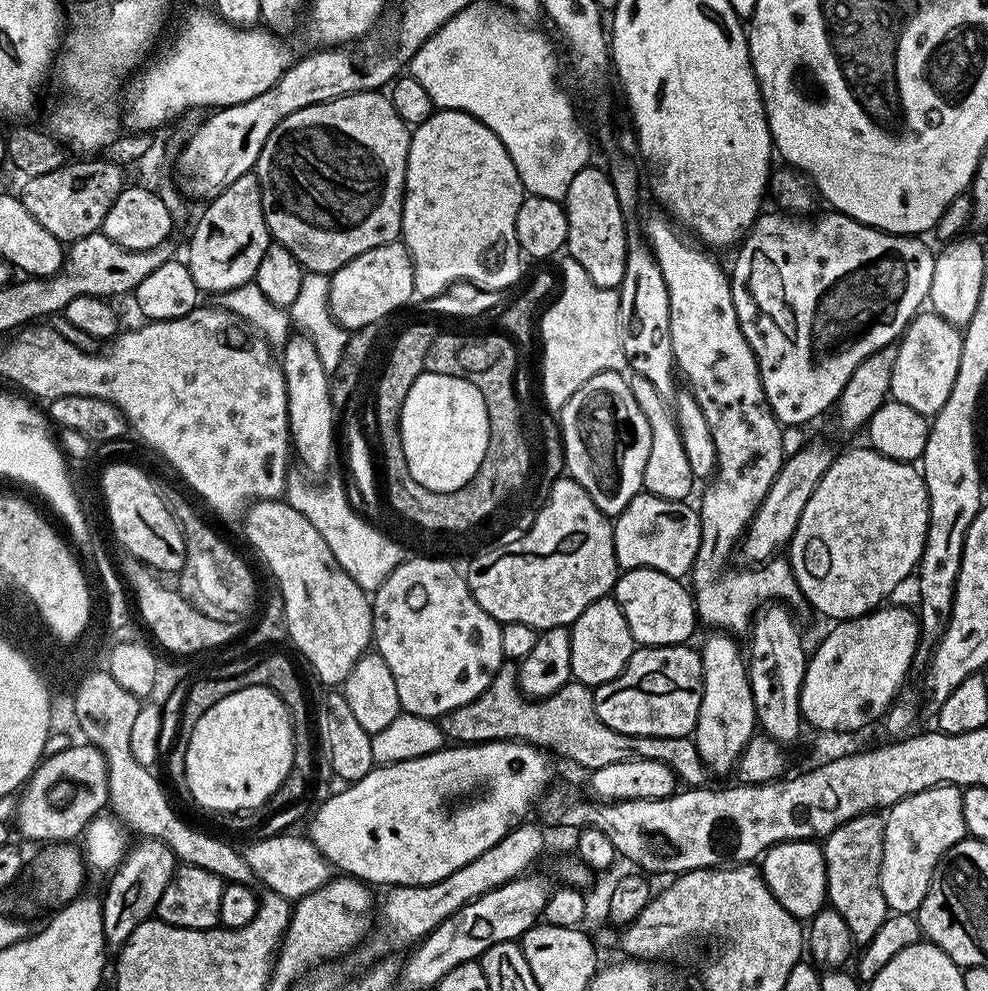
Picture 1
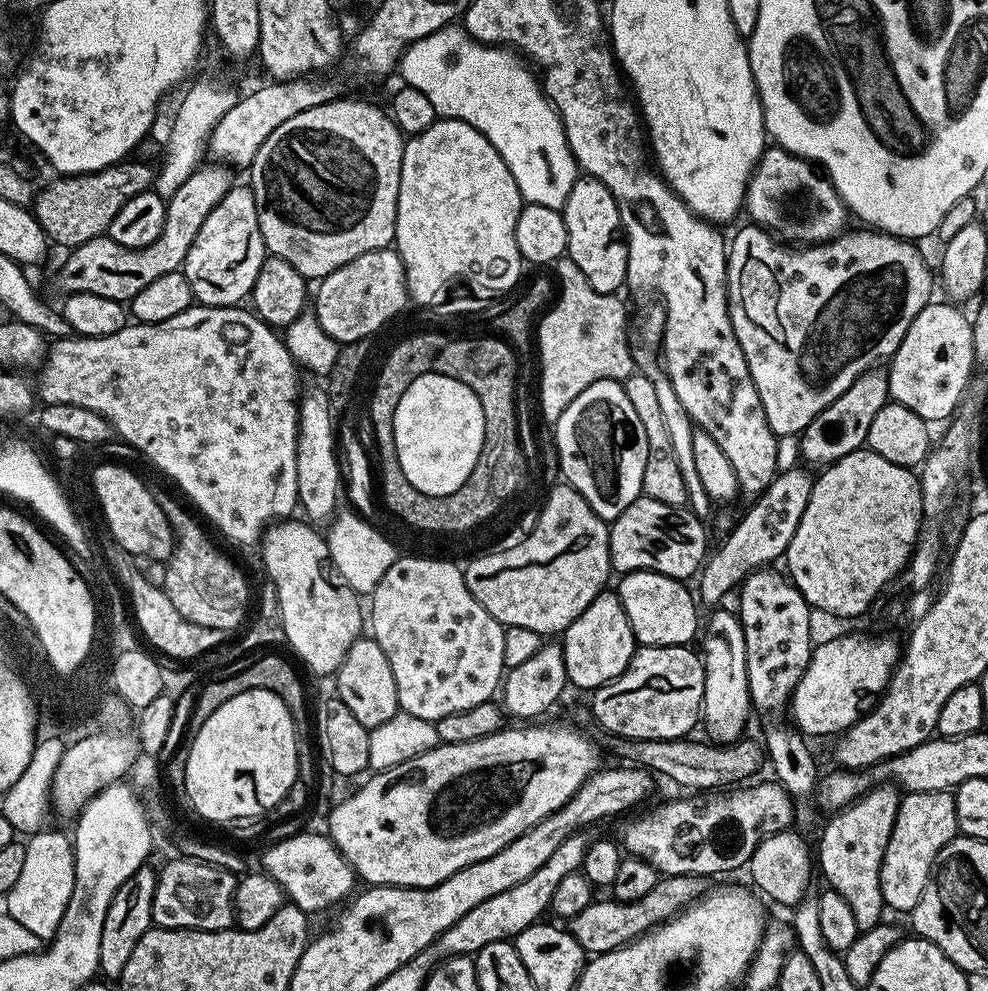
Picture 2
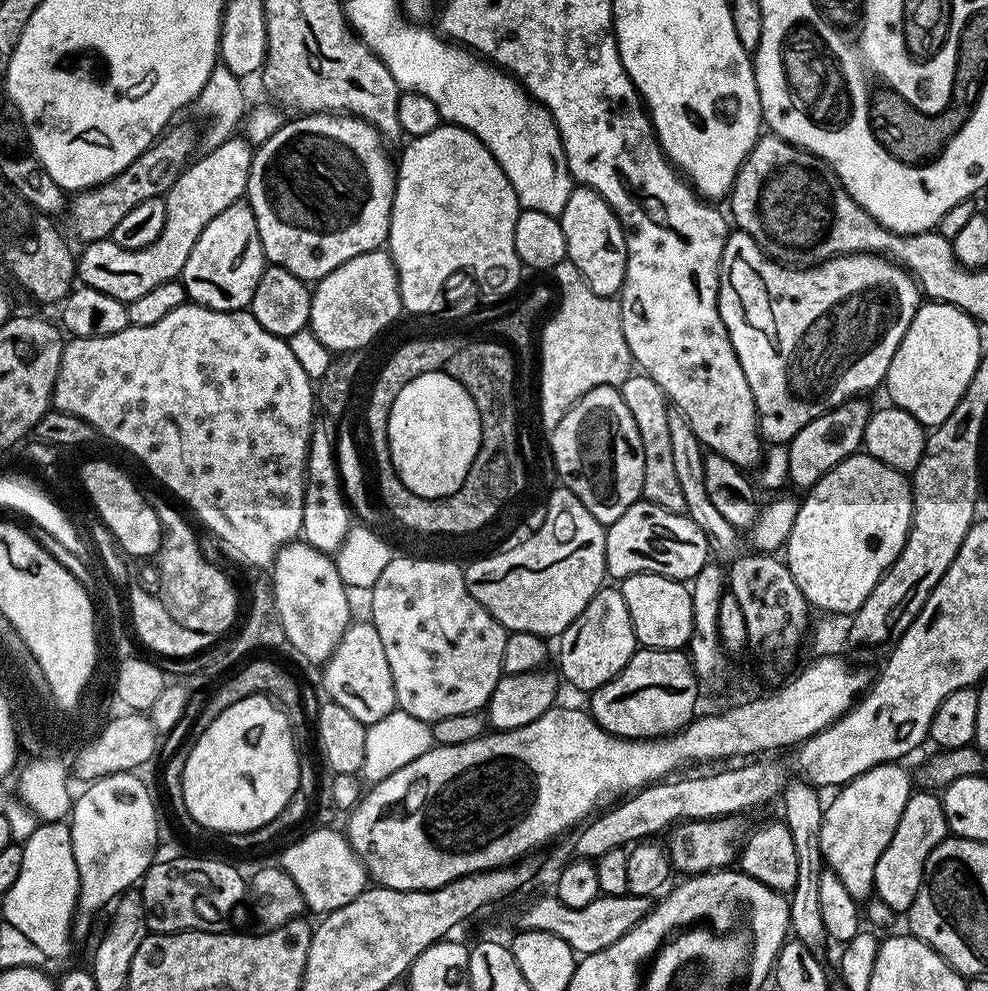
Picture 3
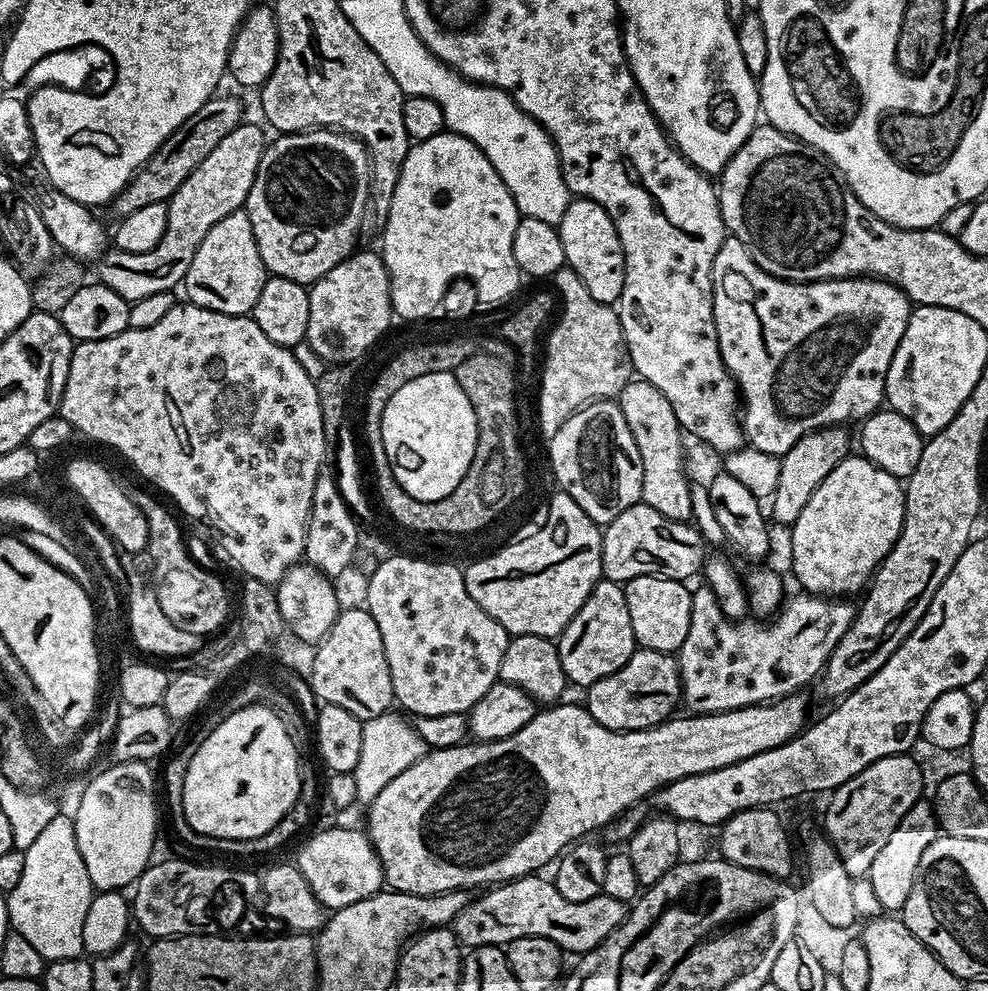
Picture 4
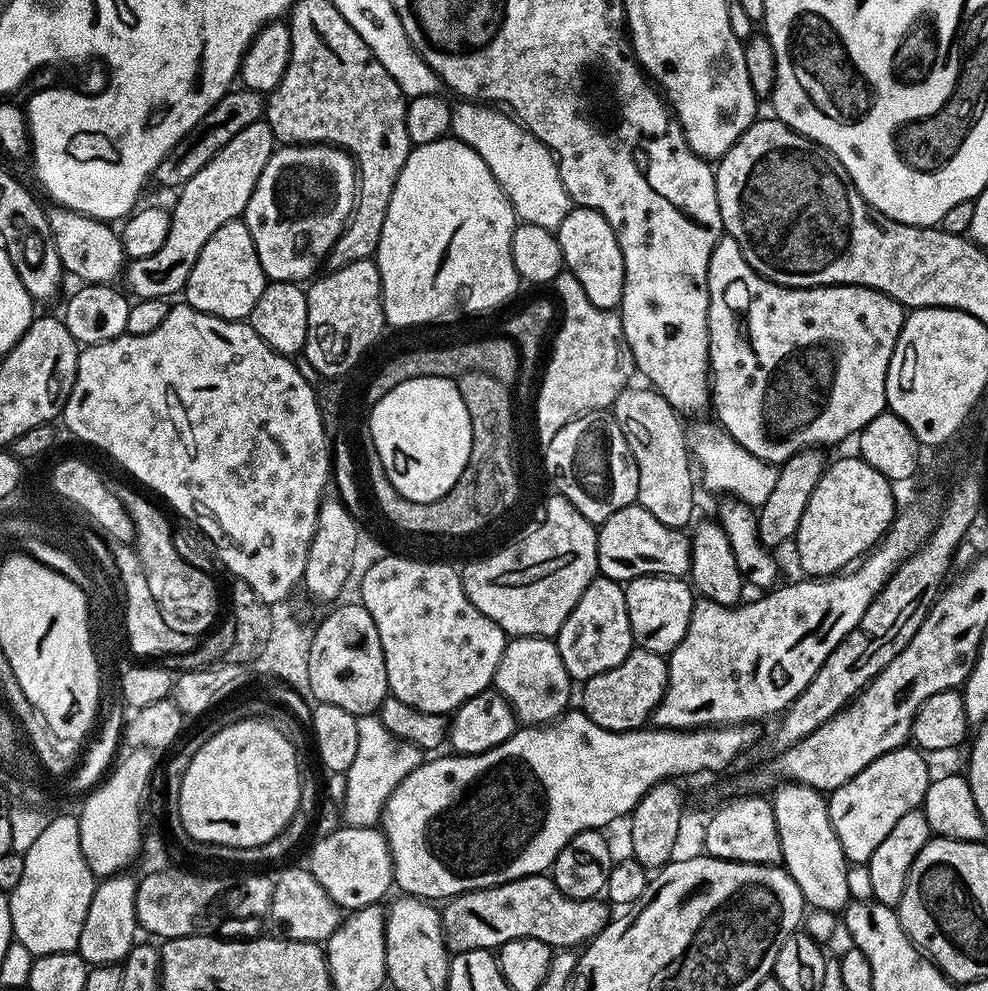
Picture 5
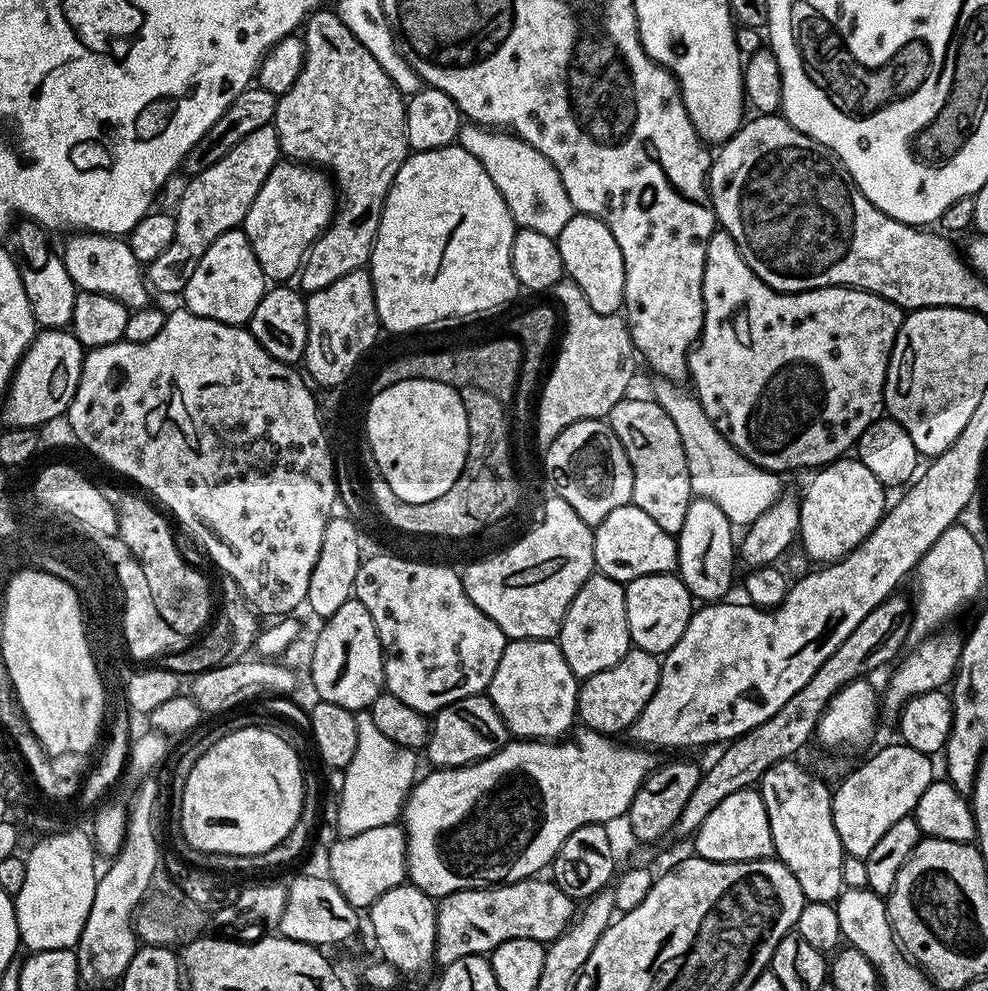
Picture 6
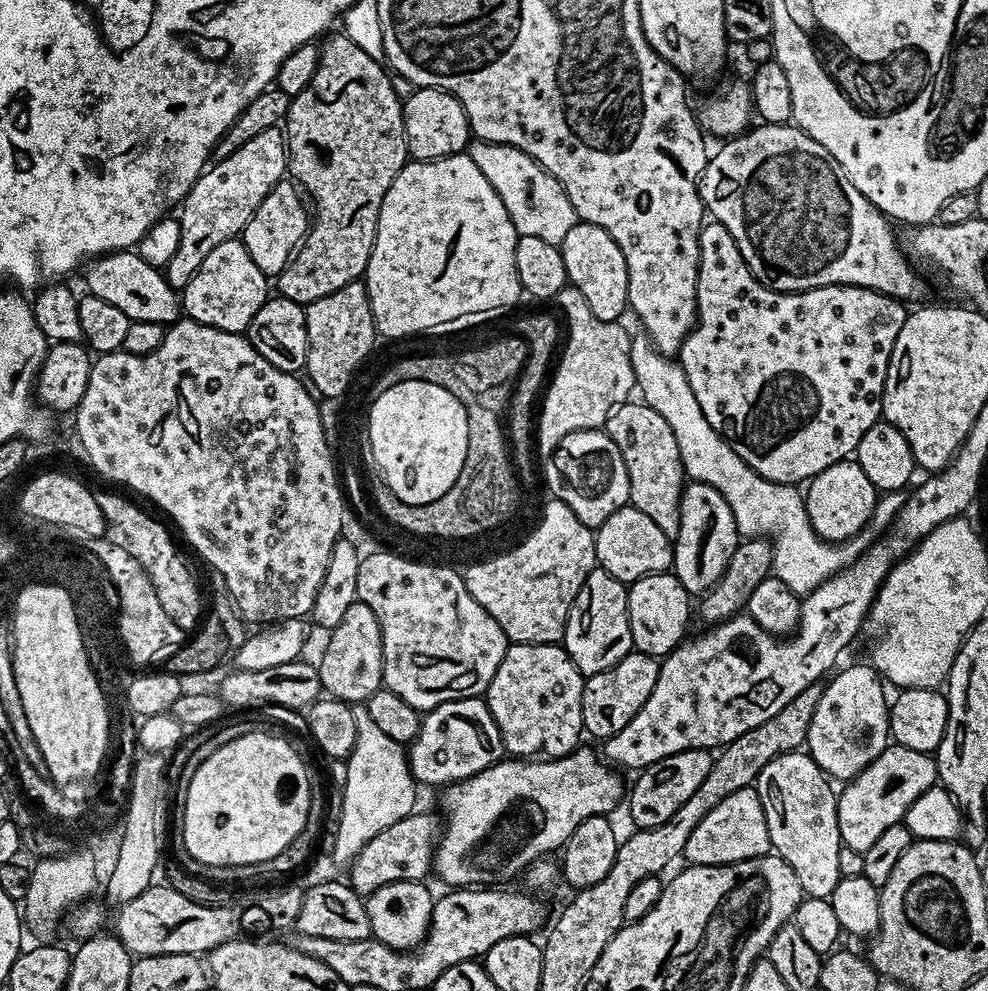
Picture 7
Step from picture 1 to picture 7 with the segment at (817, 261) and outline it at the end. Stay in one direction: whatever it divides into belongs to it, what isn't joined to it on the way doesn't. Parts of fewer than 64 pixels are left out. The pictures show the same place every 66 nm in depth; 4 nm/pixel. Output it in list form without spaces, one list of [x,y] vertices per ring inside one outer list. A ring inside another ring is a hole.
[[[708,222],[700,230],[696,327],[689,332],[684,345],[680,347],[678,363],[684,367],[684,373],[690,382],[690,390],[694,390],[694,398],[698,398],[702,414],[706,414],[706,422],[714,426],[717,434],[736,451],[738,458],[742,458],[742,462],[749,464],[762,478],[779,484],[799,485],[801,482],[811,480],[822,470],[834,466],[839,460],[849,459],[855,453],[862,434],[866,434],[866,430],[870,430],[870,426],[874,426],[881,419],[890,354],[894,350],[898,330],[902,330],[907,317],[905,305],[895,296],[883,296],[881,292],[869,288],[854,288],[850,284],[835,284],[805,292],[776,292],[767,284],[763,284],[746,266],[730,230],[726,230],[726,226],[721,224]]]

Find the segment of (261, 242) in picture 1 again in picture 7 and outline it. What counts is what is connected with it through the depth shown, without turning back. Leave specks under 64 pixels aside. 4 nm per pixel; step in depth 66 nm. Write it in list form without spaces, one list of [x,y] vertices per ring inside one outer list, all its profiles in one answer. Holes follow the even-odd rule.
[[[243,239],[227,240],[222,246],[214,246],[210,254],[198,266],[198,274],[182,290],[182,312],[187,319],[197,320],[206,326],[214,326],[227,332],[247,333],[250,322],[258,310],[270,299],[269,277],[258,270],[250,250]]]

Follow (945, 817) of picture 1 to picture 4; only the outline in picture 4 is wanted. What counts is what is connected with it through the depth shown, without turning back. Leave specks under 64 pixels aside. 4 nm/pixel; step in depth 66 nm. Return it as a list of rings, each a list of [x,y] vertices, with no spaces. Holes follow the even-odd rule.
[[[922,798],[914,806],[910,806],[910,810],[906,810],[902,822],[894,826],[894,834],[890,834],[886,846],[882,846],[882,851],[874,857],[866,878],[870,886],[874,886],[878,902],[882,902],[889,913],[896,914],[903,909],[906,897],[910,895],[910,886],[914,886],[914,874],[918,874],[918,861],[926,846],[930,846],[930,842],[934,842],[939,835],[941,830],[936,823],[936,809],[927,799]]]

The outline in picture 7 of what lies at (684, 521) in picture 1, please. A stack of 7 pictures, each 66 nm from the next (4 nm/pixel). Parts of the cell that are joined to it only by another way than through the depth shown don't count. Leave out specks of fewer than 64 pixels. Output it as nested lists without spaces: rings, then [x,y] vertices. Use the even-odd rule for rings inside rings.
[[[631,506],[619,508],[606,522],[595,529],[596,538],[596,563],[609,572],[614,578],[618,578],[625,586],[631,586],[635,580],[641,580],[643,576],[652,576],[655,572],[668,572],[672,568],[674,544],[642,514],[642,510]]]

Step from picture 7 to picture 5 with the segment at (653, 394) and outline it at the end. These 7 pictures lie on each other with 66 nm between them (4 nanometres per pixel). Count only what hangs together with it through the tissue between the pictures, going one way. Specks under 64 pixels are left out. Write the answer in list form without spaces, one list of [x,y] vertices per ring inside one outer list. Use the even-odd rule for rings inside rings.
[[[717,423],[696,424],[687,429],[688,446],[695,463],[698,465],[698,476],[712,492],[724,492],[725,497],[741,500],[744,504],[760,506],[766,502],[774,490],[777,465],[768,464],[762,458],[754,458],[750,450],[738,446]]]

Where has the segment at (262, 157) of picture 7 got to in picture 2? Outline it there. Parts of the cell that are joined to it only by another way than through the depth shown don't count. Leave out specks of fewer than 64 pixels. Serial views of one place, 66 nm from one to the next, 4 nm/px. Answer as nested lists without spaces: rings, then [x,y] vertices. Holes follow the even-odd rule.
[[[219,162],[200,166],[186,178],[169,200],[166,201],[164,210],[164,225],[162,234],[150,242],[150,246],[141,248],[127,248],[114,242],[111,236],[94,237],[90,242],[80,244],[67,253],[64,265],[56,272],[52,280],[52,288],[60,295],[67,298],[74,294],[98,294],[102,298],[114,298],[121,302],[131,302],[138,290],[150,286],[162,274],[179,272],[184,267],[186,254],[190,254],[190,246],[194,238],[198,238],[198,230],[202,230],[202,222],[206,222],[206,214],[222,202],[222,198],[231,190],[234,177],[233,169]]]

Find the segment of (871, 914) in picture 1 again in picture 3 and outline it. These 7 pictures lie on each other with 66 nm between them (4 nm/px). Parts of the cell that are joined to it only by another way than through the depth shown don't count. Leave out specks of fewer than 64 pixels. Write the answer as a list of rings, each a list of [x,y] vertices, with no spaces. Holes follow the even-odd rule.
[[[893,762],[879,764],[866,770],[843,785],[835,793],[837,796],[832,801],[827,801],[823,809],[824,820],[821,822],[823,863],[834,874],[838,874],[838,882],[842,882],[842,886],[846,886],[846,890],[858,902],[867,901],[873,895],[876,886],[874,866],[878,866],[882,850],[890,846],[890,838],[894,838],[898,818],[902,818],[902,810],[906,810],[906,802],[912,797],[914,785],[904,766],[903,763]]]

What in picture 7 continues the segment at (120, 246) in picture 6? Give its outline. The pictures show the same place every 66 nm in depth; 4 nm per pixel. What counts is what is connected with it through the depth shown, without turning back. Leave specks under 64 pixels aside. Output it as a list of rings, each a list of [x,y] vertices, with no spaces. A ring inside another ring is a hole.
[[[125,250],[97,256],[86,267],[85,288],[91,295],[110,302],[110,306],[122,310],[128,321],[175,324],[182,316],[182,300],[177,289],[170,286],[161,269],[150,266],[141,258],[139,251]]]

